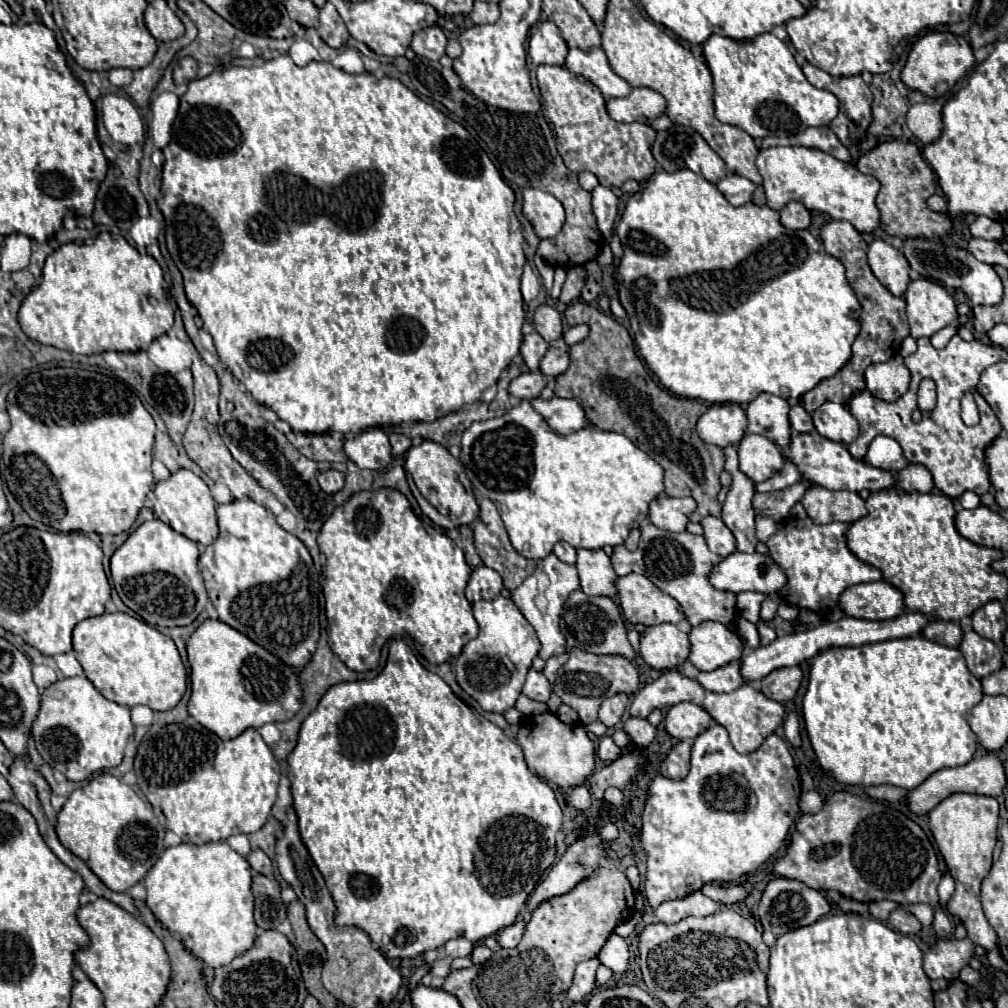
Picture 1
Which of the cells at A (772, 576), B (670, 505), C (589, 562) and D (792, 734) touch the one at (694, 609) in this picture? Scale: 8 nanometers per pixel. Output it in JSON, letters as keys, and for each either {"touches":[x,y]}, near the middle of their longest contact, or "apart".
{"A":{"touches":[713,585]},"B":{"touches":[664,528]},"C":{"touches":[612,566]},"D":"apart"}

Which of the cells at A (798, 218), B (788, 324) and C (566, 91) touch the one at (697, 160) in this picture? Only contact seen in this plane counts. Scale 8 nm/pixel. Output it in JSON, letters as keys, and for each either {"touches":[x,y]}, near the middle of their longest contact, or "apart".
{"A":"apart","B":{"touches":[689,170]},"C":{"touches":[652,152]}}

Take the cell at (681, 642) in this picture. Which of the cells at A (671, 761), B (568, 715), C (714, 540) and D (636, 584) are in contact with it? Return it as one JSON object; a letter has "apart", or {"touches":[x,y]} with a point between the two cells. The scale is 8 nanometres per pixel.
{"A":"apart","B":"apart","C":"apart","D":{"touches":[660,624]}}

